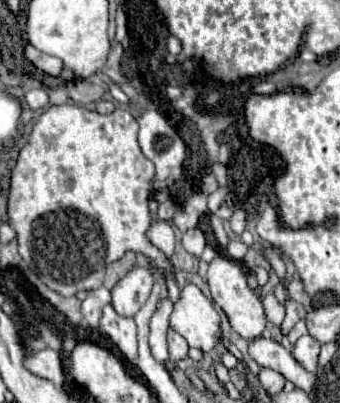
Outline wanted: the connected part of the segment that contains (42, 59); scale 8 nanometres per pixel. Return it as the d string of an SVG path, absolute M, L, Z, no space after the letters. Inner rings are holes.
M28 44L24 52L26 52L26 58L28 58L36 68L40 68L42 72L46 72L46 74L50 74L50 76L58 76L58 74L62 72L62 62L60 62L58 58L38 52L32 44Z

